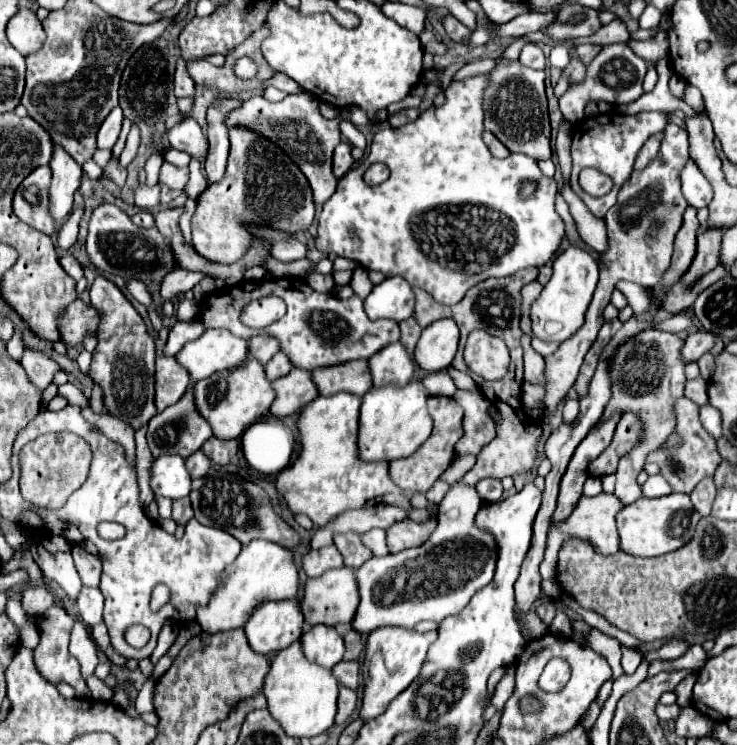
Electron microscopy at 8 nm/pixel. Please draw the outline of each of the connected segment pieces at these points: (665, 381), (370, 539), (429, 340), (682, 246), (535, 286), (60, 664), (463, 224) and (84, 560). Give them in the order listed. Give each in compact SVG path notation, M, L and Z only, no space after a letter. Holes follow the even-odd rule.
M655 328L649 330L641 330L635 338L629 338L627 342L623 342L621 346L615 348L615 354L609 360L609 378L611 378L611 400L603 412L603 416L599 418L599 422L603 422L603 418L611 418L611 414L615 414L615 410L623 412L633 412L633 414L641 414L641 436L639 442L633 446L633 450L629 450L621 460L615 473L615 496L623 502L623 504L631 504L641 496L641 486L637 484L637 474L641 472L645 458L649 452L657 450L671 434L673 426L675 426L675 416L673 416L673 404L677 398L683 396L683 388L685 388L685 364L679 360L679 350L683 346L683 340L677 334L669 334L669 332L661 332Z
M369 530L365 534L361 534L361 540L367 548L371 548L371 552L375 556L385 556L389 550L387 550L387 544L385 544L385 530Z
M451 318L437 320L431 326L423 328L413 358L425 372L445 370L457 352L457 342L459 342L457 324Z
M687 208L683 214L683 226L675 238L675 252L669 272L665 274L665 286L671 286L685 270L691 266L691 258L695 258L695 246L697 246L697 232L699 232L699 220L697 210Z
M537 280L531 282L531 284L527 284L527 286L523 286L523 290L521 290L521 298L523 298L523 302L521 302L521 318L529 318L531 302L539 296L541 290L543 290L543 286Z
M55 606L53 610L49 610L47 618L43 616L41 622L39 622L39 628L41 628L41 642L39 646L35 648L35 664L39 668L39 672L43 674L45 680L49 680L51 684L59 684L59 682L67 682L75 688L77 696L81 698L87 698L89 696L89 688L85 684L85 680L81 678L81 672L79 672L79 662L77 658L73 658L67 650L67 644L69 644L69 634L71 634L71 628L73 628L73 616L69 616L63 608Z
M487 74L451 82L445 90L447 102L443 106L431 106L403 128L379 130L369 156L341 178L337 192L325 202L319 216L317 250L351 258L363 268L383 272L385 276L407 278L411 286L427 290L437 302L447 306L457 304L471 286L487 278L505 278L527 266L541 268L547 264L565 236L563 220L553 208L559 188L555 180L543 176L537 162L525 154L509 154L503 160L491 156L481 138L481 104L487 82ZM375 162L383 162L391 170L391 176L383 184L367 186L363 172ZM523 182L537 182L537 194L523 198Z
M79 544L71 550L75 568L79 570L83 586L99 586L99 576L101 576L101 560L95 554L85 552Z

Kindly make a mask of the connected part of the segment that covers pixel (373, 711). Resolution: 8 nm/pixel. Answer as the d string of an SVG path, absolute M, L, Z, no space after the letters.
M395 626L377 628L369 634L363 660L363 700L359 710L359 718L363 722L383 714L391 704L391 700L397 698L419 676L427 648L435 642L435 638L437 638L435 630L419 634L415 630L405 630Z

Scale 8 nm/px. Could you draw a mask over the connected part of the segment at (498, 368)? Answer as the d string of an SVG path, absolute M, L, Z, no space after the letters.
M473 330L465 344L464 361L483 380L499 380L509 370L509 350L501 338Z

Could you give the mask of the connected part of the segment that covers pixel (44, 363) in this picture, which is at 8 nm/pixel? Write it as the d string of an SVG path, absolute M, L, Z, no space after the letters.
M25 350L23 360L21 360L21 366L25 368L29 382L35 388L39 388L41 392L51 384L53 374L59 370L57 362L49 360L47 356L43 356L39 352L33 352L33 350Z

